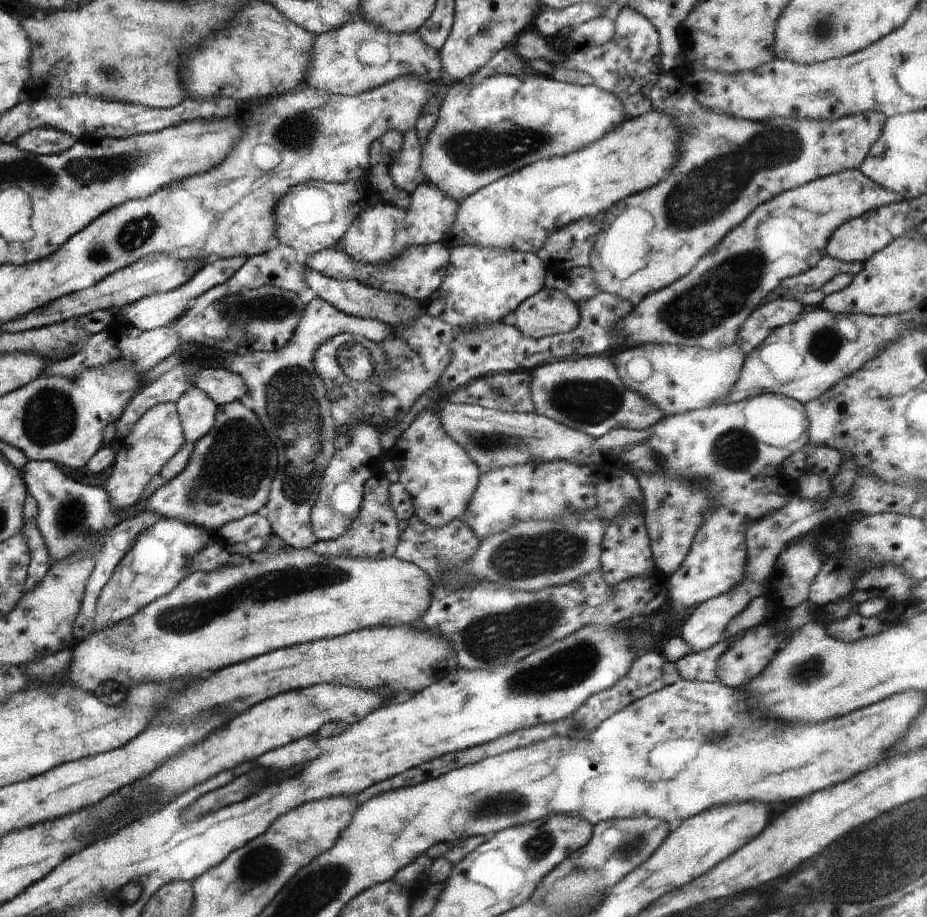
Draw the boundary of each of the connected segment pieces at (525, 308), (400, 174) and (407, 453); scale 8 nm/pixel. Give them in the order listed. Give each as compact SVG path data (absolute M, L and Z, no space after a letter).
M545 286L521 302L511 320L524 336L540 340L574 330L581 318L577 304L566 293Z
M416 130L403 134L403 147L399 159L390 166L389 172L396 188L412 194L423 181L421 144Z
M430 408L421 410L410 427L397 438L394 447L387 455L387 461L387 465L393 466L398 471L399 482L404 485L410 495L415 514L422 522L436 528L446 526L449 522L462 518L482 473L477 464L472 462L466 450L441 429L436 410Z

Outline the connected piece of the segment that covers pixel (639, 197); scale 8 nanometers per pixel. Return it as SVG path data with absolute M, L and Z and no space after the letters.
M666 72L660 75L650 91L650 100L654 109L672 115L679 122L679 129L683 130L683 134L679 143L677 164L670 169L668 176L656 186L630 195L621 203L623 206L640 207L648 211L653 218L654 226L647 236L649 251L646 266L628 278L618 280L609 268L602 264L600 242L595 243L589 256L590 267L595 272L595 281L601 292L617 294L621 299L634 301L686 276L705 254L713 251L733 228L742 224L762 203L817 178L843 170L859 169L872 145L881 135L887 119L882 113L873 110L843 116L833 121L774 117L760 122L736 118L705 109L695 99L690 88L684 85L681 75Z

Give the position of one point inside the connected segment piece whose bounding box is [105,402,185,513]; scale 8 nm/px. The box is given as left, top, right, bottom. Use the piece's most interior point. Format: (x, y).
(157, 436)

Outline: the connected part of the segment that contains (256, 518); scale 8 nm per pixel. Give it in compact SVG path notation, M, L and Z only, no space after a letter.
M254 513L240 520L226 523L214 536L227 545L247 541L254 537L266 538L272 534L273 530L268 519Z

